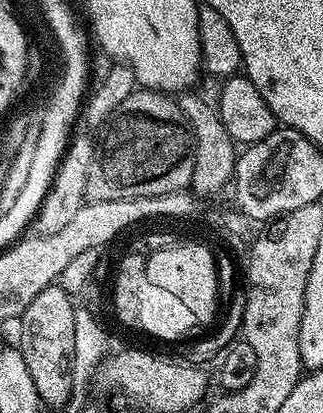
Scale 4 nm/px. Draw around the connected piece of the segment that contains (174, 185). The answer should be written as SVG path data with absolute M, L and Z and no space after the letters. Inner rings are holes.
M137 87L108 117L99 130L100 141L95 142L96 154L90 163L90 175L86 175L85 198L88 201L109 201L157 197L167 193L183 193L191 186L194 175L194 147L196 140L188 120L180 110L179 100L155 89Z

